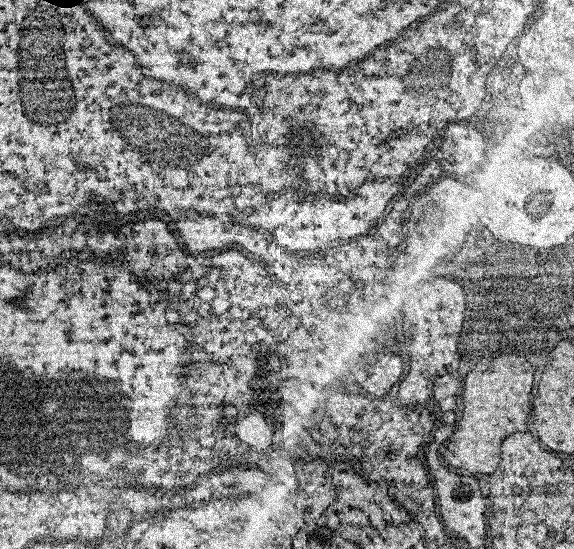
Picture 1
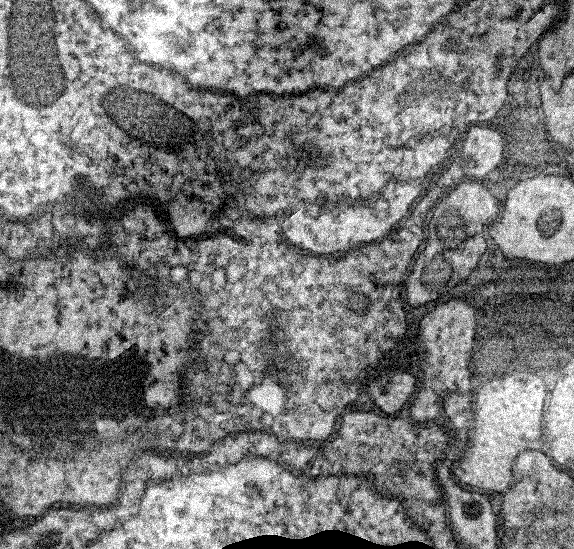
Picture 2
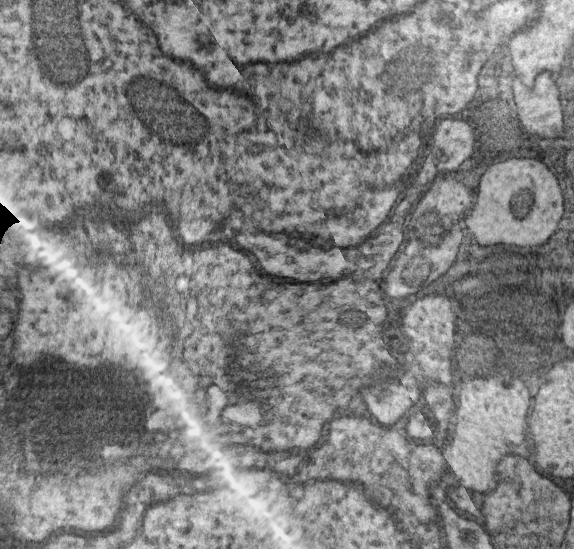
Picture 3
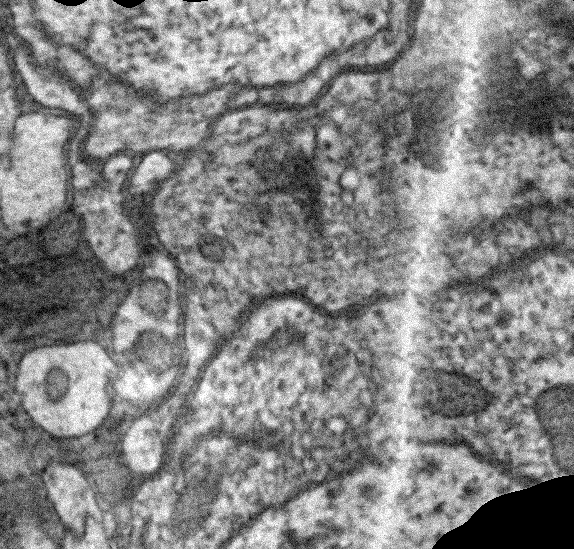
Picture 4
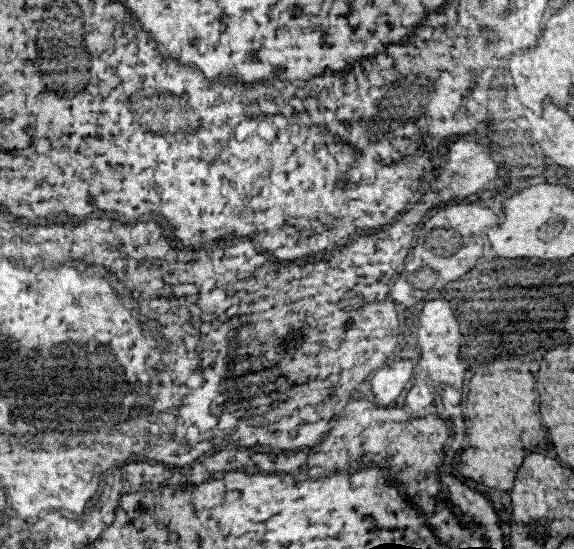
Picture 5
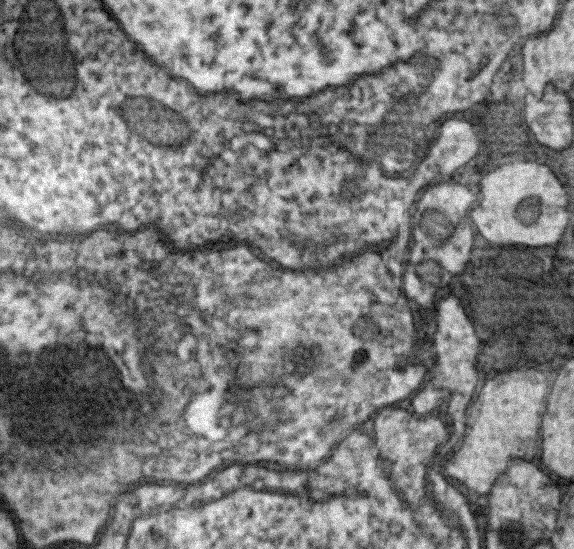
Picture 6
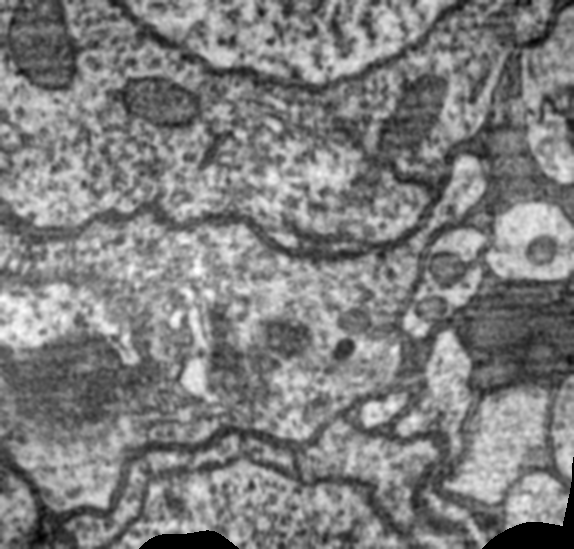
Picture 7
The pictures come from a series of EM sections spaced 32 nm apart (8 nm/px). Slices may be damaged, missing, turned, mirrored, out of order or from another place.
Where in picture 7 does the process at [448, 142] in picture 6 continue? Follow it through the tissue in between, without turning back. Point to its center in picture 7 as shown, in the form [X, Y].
[467, 185]

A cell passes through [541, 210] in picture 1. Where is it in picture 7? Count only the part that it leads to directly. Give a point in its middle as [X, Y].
[536, 243]

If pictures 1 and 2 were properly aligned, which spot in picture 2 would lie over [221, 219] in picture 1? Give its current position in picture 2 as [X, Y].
[210, 202]

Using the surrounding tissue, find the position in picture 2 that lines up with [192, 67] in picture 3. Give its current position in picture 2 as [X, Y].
[172, 71]

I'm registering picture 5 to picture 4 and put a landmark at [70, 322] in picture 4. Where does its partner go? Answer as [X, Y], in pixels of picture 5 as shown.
[509, 273]

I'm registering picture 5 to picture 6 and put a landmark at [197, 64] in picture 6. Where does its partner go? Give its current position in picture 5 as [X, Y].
[203, 48]

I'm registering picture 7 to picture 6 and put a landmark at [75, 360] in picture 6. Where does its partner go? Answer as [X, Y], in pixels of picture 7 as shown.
[75, 353]

